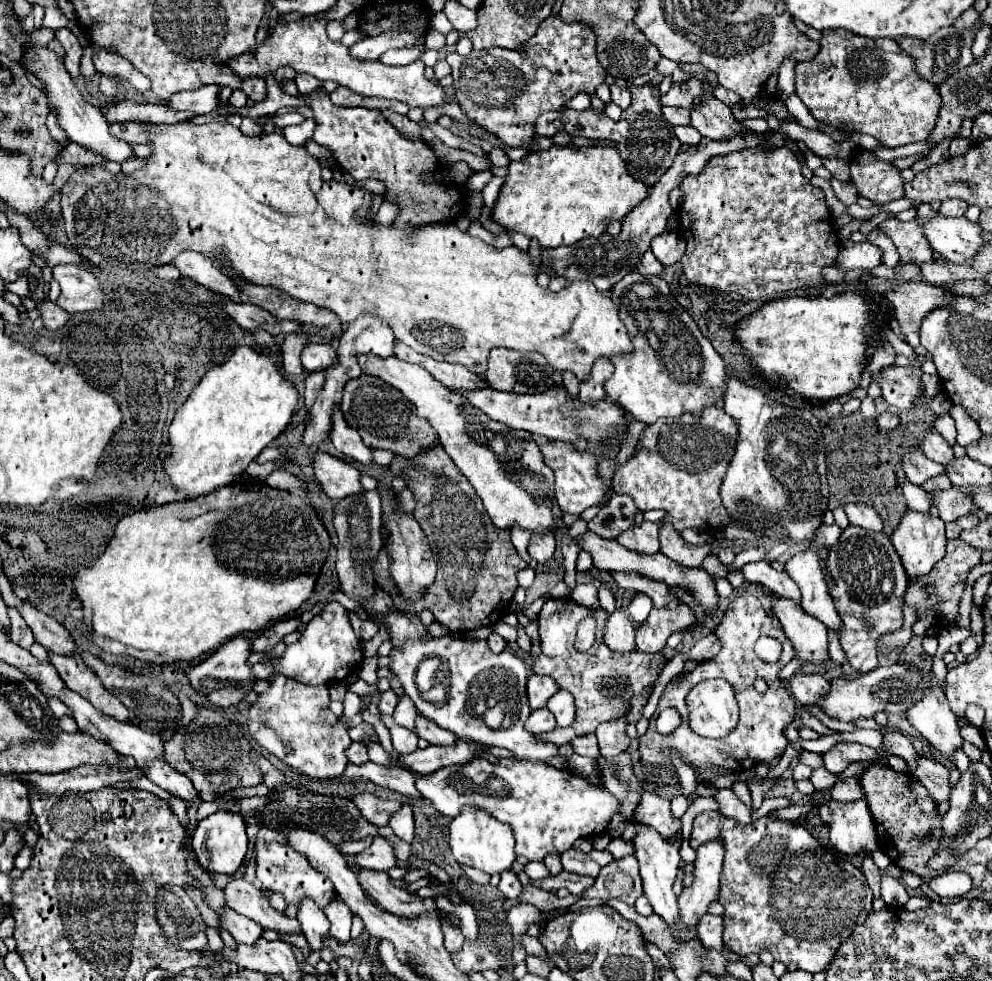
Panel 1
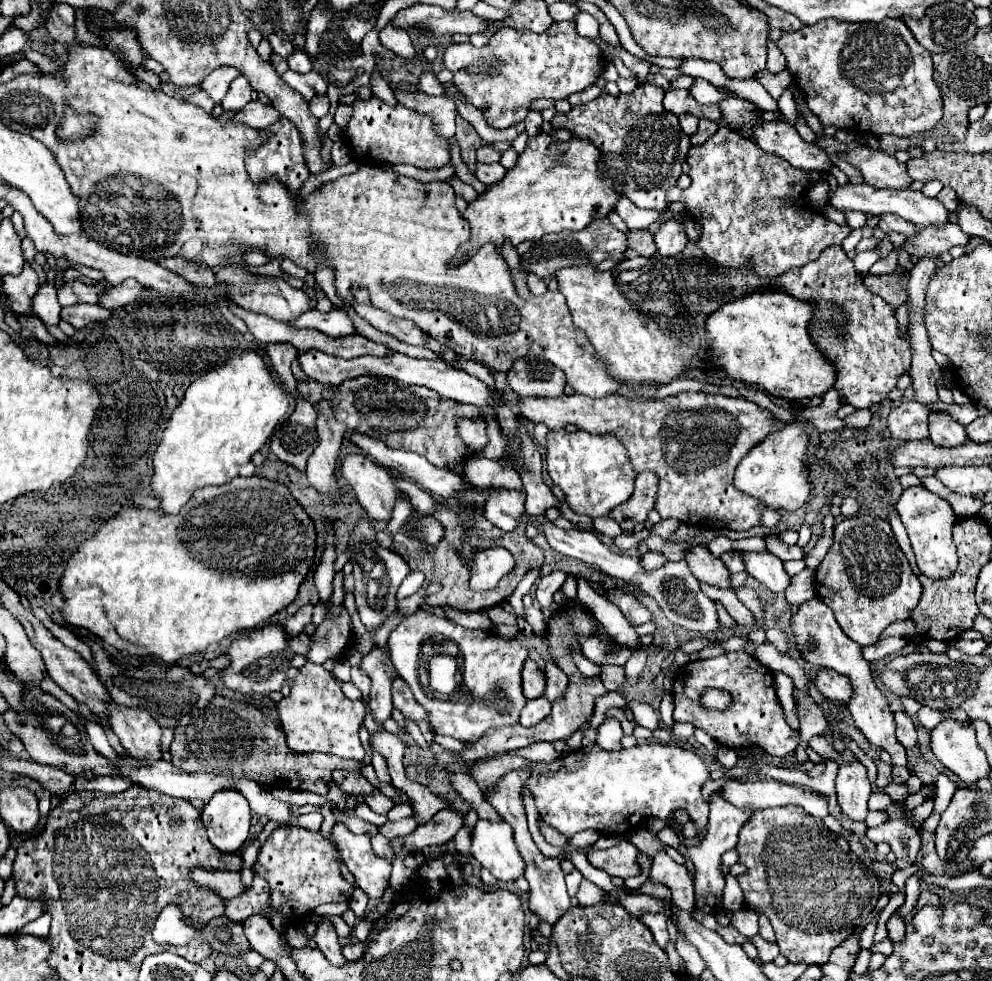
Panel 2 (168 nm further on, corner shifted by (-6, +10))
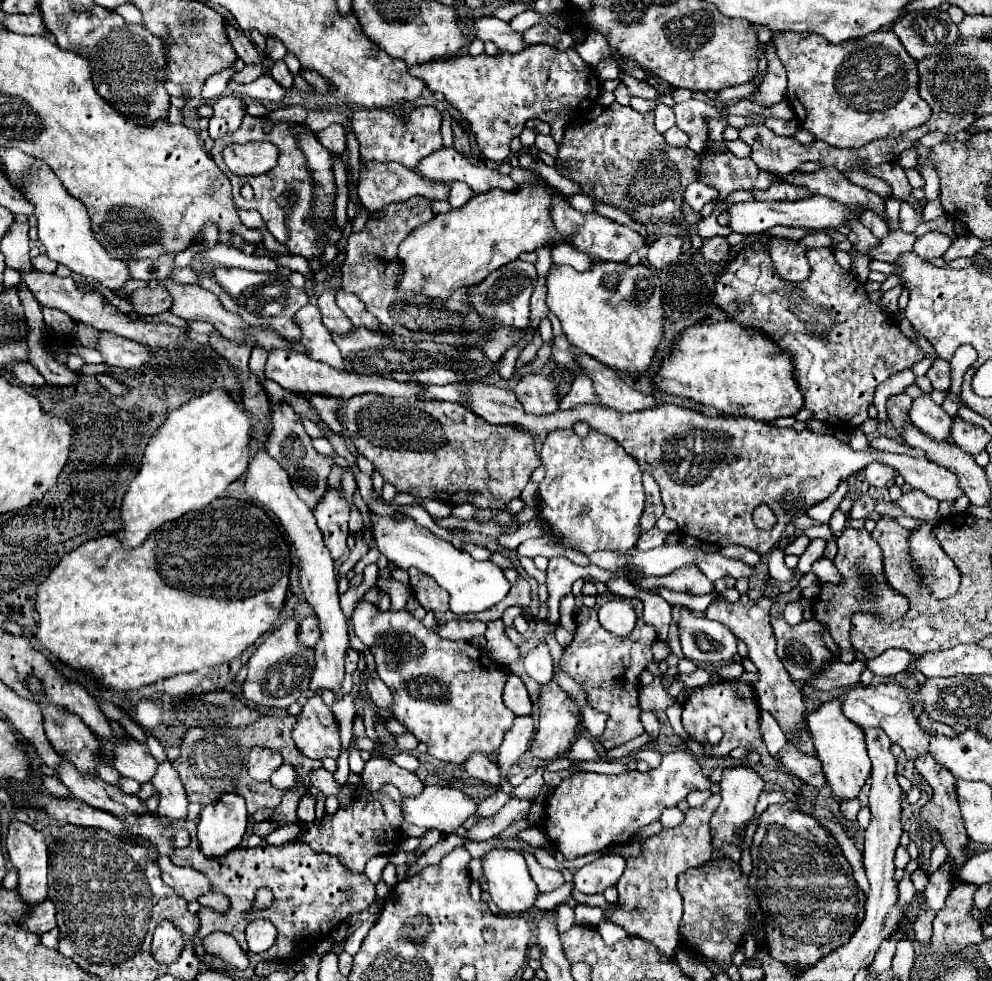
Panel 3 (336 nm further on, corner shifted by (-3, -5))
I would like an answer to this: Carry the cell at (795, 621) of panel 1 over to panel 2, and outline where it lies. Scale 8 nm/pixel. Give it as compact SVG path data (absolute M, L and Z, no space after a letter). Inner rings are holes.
M742 553L746 571L766 585L772 593L786 593L792 577L782 567L782 561L772 553Z

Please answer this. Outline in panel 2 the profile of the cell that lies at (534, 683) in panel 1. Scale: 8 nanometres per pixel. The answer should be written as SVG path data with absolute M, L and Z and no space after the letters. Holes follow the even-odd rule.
M528 659L524 663L524 669L522 669L522 691L524 691L526 699L542 697L544 695L544 685L546 685L544 669L540 669L538 663Z

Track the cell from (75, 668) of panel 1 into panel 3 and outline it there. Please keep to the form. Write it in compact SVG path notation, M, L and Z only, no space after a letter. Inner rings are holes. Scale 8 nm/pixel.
M171 762L159 764L159 770L153 778L153 786L155 792L161 794L159 810L155 816L159 820L187 820L187 794Z

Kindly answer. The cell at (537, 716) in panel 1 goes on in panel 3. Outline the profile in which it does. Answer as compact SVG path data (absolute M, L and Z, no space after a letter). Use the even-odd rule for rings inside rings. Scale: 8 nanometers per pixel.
M517 716L513 720L513 728L509 732L505 732L505 740L497 752L501 778L507 778L509 768L529 748L531 736L533 736L533 718L531 716Z

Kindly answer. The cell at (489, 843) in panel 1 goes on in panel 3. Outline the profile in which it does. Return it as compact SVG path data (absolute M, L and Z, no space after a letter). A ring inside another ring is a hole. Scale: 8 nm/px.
M503 848L491 850L487 856L483 856L483 870L485 870L485 880L489 884L489 896L503 914L519 916L533 908L533 902L537 898L537 886L529 876L525 858L517 850L503 850Z

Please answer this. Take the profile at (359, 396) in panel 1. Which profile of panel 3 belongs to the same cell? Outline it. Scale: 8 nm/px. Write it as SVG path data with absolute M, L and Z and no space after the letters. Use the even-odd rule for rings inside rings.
M353 396L337 418L341 420L345 434L353 440L359 454L369 458L383 480L417 498L443 500L451 506L477 504L477 508L501 508L513 498L519 498L527 486L531 472L541 466L541 458L535 452L535 438L529 432L509 426L491 426L461 404L443 400L417 400L397 396Z

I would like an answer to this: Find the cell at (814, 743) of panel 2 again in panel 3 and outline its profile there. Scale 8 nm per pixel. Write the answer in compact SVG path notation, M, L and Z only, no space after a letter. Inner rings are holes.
M741 596L741 602L729 604L725 600L715 600L705 616L709 620L717 620L723 622L725 626L729 626L737 638L741 638L747 648L749 648L749 660L757 666L759 670L759 680L755 684L755 692L757 692L757 704L761 704L761 710L767 710L775 716L775 720L779 722L781 730L785 732L787 742L791 742L791 736L799 738L799 750L805 754L815 754L813 748L813 740L809 736L809 732L805 732L805 702L803 702L803 694L801 690L795 686L793 678L785 672L779 656L775 654L775 638L773 638L773 630L771 630L771 608L773 600L771 598L759 598L755 602L749 600L749 596Z

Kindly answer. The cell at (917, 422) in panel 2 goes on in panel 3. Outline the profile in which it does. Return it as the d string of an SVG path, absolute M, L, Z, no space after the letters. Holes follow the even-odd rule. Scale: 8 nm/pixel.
M905 392L887 398L887 416L897 432L901 430L903 424L909 422L909 408L911 408L911 398Z

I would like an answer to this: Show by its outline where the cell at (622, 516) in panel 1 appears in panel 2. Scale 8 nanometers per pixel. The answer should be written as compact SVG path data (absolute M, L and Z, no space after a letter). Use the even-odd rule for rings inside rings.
M650 471L638 473L632 497L610 511L610 519L614 519L624 533L630 533L636 525L644 523L648 517L648 511L654 509L656 503L656 491L658 491L658 477Z

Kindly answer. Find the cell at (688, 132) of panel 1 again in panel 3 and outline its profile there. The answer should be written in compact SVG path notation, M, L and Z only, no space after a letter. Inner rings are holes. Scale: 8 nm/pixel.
M673 126L673 128L671 128L669 132L665 132L663 136L665 136L665 142L667 142L669 146L675 146L675 148L685 148L687 142L689 142L687 134L681 132L677 126Z

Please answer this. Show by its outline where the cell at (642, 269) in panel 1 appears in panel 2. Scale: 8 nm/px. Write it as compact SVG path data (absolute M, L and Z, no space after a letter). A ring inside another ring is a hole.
M630 231L628 233L628 247L646 259L650 259L656 253L654 237L648 231Z

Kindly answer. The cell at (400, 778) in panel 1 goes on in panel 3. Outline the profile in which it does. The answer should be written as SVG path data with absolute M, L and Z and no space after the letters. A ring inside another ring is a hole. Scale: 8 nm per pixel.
M261 716L257 722L243 726L243 728L191 728L185 734L185 740L181 744L181 758L173 762L173 768L179 772L179 778L187 790L187 798L189 802L197 802L197 804L211 804L213 800L217 800L219 796L223 796L225 792L235 792L239 796L245 798L247 802L247 810L249 814L269 808L275 810L277 804L281 802L281 792L275 790L271 786L271 782L257 782L247 774L245 768L245 760L249 756L249 750L253 746L265 746L265 748L273 748L277 752L281 752L285 762L291 762L297 770L299 782L297 786L301 786L305 792L311 786L311 772L315 768L321 768L321 760L309 760L307 756L301 756L301 752L297 752L297 746L293 744L293 736L291 736L291 728L295 724L295 716Z

